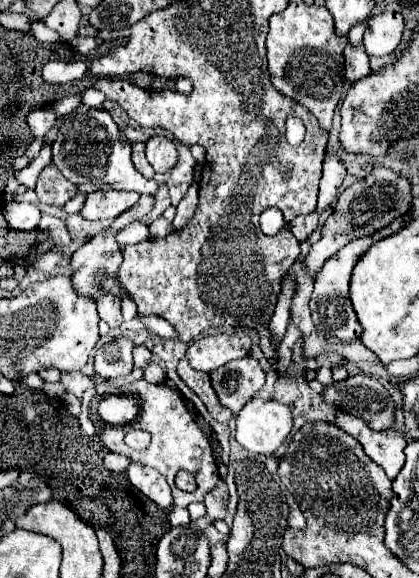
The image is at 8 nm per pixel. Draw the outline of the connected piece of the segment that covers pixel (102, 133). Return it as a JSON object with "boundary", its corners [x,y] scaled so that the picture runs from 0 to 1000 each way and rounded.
{"boundary":[[[186,187],[172,197],[153,201],[138,235],[124,249],[129,270],[124,280],[138,294],[186,322],[191,332],[224,332],[243,325],[272,329],[320,329],[329,336],[372,336],[377,318],[368,311],[344,308],[310,277],[310,246],[296,228],[272,215],[267,201],[253,190],[215,190]]]}

